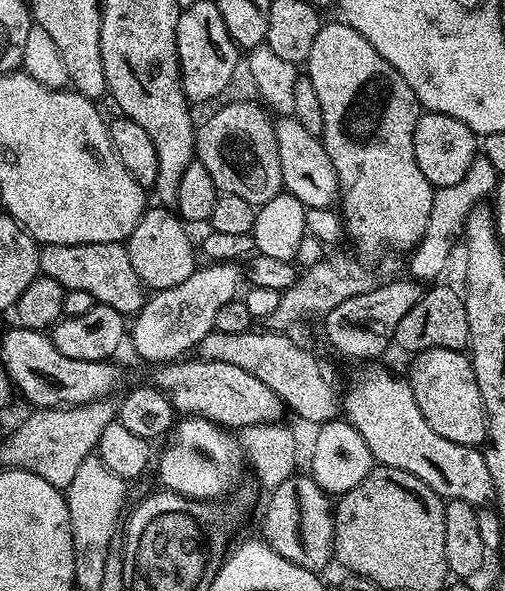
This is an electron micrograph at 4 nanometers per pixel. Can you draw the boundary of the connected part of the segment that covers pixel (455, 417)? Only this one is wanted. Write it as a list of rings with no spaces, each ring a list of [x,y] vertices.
[[[434,348],[414,353],[412,360],[415,361],[411,364],[409,383],[413,390],[413,398],[417,398],[417,406],[421,406],[421,414],[425,414],[425,422],[429,422],[429,426],[433,426],[433,430],[437,430],[437,434],[441,434],[441,438],[449,442],[482,445],[487,439],[487,422],[483,415],[481,390],[477,390],[477,378],[473,374],[470,359],[457,350]]]

